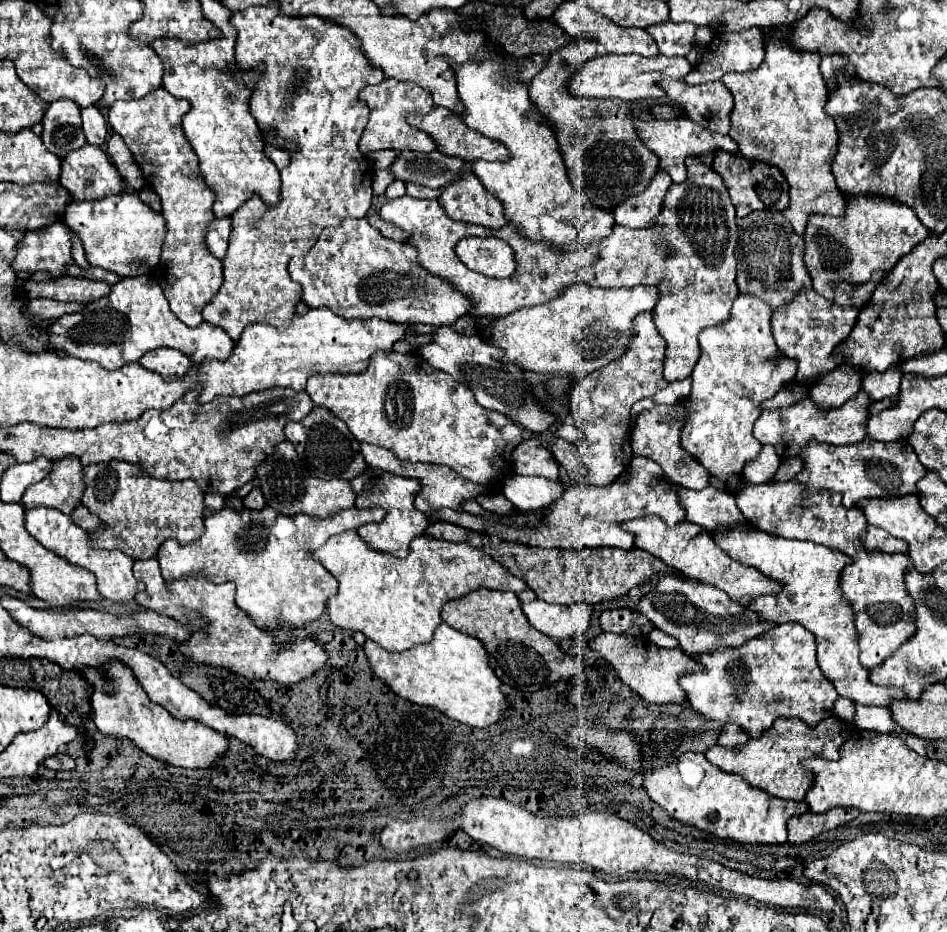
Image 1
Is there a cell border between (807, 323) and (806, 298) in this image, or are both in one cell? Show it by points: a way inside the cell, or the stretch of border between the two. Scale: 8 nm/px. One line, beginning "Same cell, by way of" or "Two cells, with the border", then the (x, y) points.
Same cell, by way of (799, 309)

